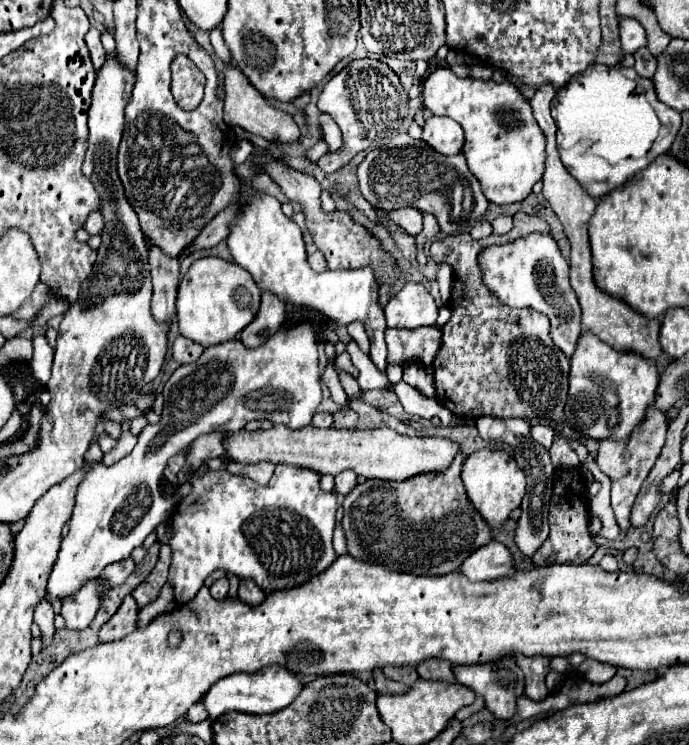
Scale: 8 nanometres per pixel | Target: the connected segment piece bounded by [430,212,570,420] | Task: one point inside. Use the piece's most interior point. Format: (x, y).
(494, 360)

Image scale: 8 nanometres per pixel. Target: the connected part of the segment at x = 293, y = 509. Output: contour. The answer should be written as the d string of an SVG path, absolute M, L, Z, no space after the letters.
M278 464L268 486L258 486L250 478L234 476L226 470L192 476L192 492L182 498L172 514L172 564L168 582L174 586L174 600L188 602L202 588L208 574L214 570L226 570L236 578L254 580L264 594L276 590L290 590L306 584L310 578L320 576L338 556L332 548L332 530L336 514L336 496L320 492L320 474L308 468L292 468Z

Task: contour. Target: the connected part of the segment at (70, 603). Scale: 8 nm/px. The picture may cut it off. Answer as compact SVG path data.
M92 580L82 588L82 592L76 592L76 596L64 600L60 614L64 616L68 630L84 630L92 622L100 606L98 592L100 586L96 584L96 580Z

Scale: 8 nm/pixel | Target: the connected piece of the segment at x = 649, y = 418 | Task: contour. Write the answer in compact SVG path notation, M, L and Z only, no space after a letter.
M650 406L646 416L644 416L644 422L636 428L636 432L632 432L628 444L600 442L596 464L612 480L612 490L610 490L612 492L612 510L614 510L616 522L622 530L630 528L630 512L632 512L632 506L634 506L634 498L636 498L642 482L646 480L650 468L654 466L654 462L656 462L656 458L658 458L658 454L664 446L666 428L668 428L666 416L662 412L656 412L654 406Z

